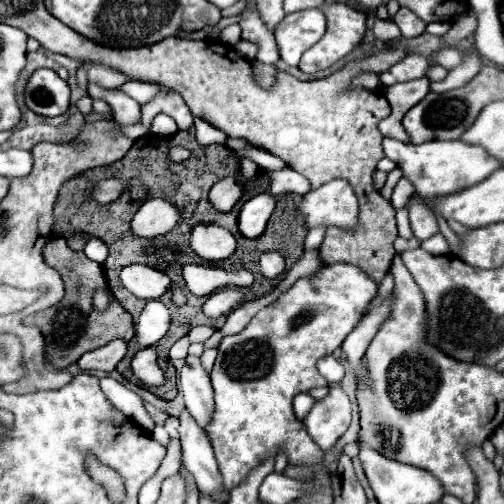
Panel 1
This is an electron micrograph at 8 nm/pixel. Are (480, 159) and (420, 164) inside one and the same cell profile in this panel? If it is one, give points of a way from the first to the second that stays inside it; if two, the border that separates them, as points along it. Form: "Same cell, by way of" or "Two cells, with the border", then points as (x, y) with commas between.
Same cell, by way of (417, 161)

